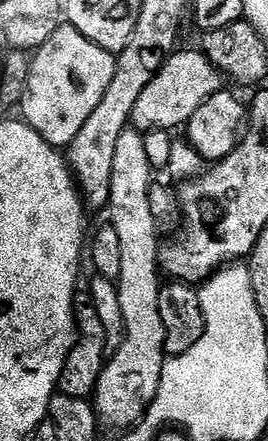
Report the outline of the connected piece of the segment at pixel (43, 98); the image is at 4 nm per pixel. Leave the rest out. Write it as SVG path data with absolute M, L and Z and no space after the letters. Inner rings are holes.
M60 24L53 38L45 46L34 49L31 56L31 69L27 93L21 105L22 119L45 142L60 150L77 138L93 110L105 98L109 82L113 82L116 57L101 46L89 42L72 24Z

